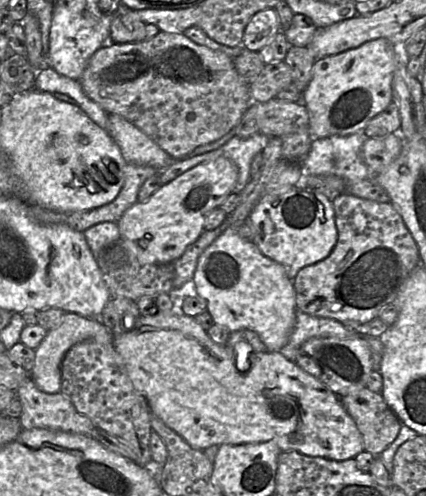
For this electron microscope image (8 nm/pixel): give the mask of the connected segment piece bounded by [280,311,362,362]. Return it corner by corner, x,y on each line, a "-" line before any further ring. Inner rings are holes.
299,311
296,312
296,320
289,342
280,353
288,360
296,362
301,346
313,338
339,338
349,339
362,337
346,328
344,324
326,318
313,317

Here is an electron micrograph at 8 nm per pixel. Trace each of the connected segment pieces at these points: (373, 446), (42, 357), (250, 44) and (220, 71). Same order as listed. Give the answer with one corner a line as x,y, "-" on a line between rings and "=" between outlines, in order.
366,388
341,397
363,439
364,451
380,456
397,438
402,423
380,393
=
65,312
61,324
49,330
35,350
35,364
31,371
31,378
37,388
48,394
59,393
61,390
61,363
65,354
75,344
90,339
112,343
113,334
98,318
88,318
=
275,8
257,12
245,27
242,39
244,49
260,51
281,30
=
159,31
159,33
148,40
141,40
126,44
108,43
107,45
99,48
92,55
78,81
85,93
93,101
97,102
107,113
118,114
130,123
134,124
174,159
190,158
189,154
197,147
213,143
226,135
230,130
235,128
251,101
249,83
237,73
233,64
233,59
221,51
213,50
193,42
183,33

